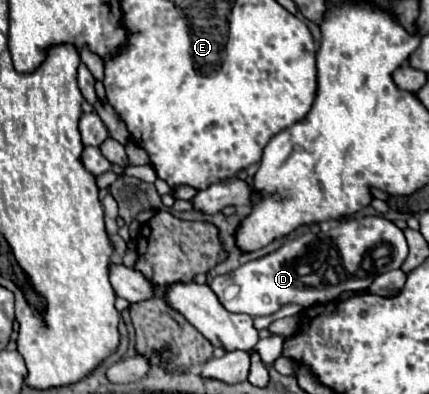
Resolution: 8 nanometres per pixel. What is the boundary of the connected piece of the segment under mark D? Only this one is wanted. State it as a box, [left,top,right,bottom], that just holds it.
[208,217,408,317]

